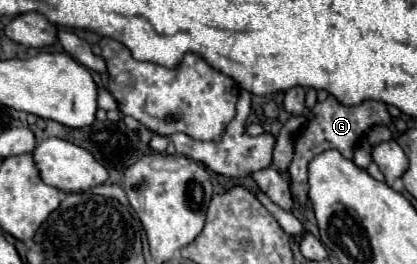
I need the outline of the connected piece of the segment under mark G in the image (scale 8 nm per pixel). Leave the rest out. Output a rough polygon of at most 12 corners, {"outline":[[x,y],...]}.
{"outline":[[315,104],[295,142],[291,190],[307,204],[307,166],[335,148],[353,158],[371,124],[391,124],[385,104]]}

